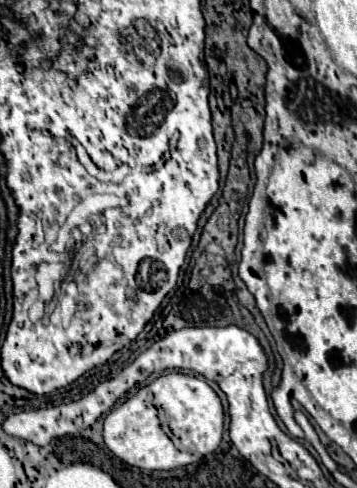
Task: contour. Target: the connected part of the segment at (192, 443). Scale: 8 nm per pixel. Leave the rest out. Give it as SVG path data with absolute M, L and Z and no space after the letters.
M165 373L141 387L105 417L105 445L121 461L139 469L169 471L197 463L213 453L223 437L223 405L217 393L199 377Z

